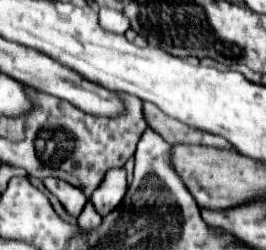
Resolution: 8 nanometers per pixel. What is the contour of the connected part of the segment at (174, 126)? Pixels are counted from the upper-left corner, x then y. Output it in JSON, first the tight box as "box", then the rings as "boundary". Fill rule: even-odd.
{"box":[143,103,229,147],"boundary":[[[143,103],[143,111],[145,111],[145,119],[149,121],[149,125],[155,131],[159,131],[159,135],[163,135],[169,143],[199,143],[199,145],[213,145],[213,147],[227,147],[229,145],[227,139],[223,139],[223,137],[215,137],[211,133],[191,129],[181,121],[165,117],[151,103]]]}

